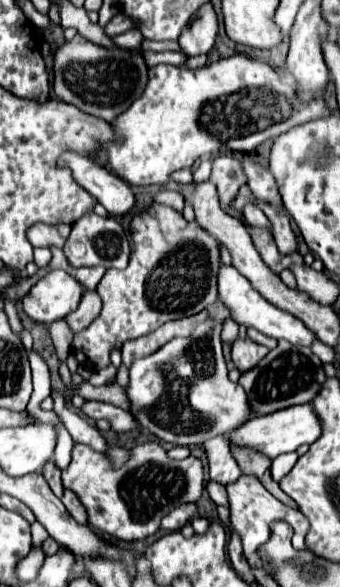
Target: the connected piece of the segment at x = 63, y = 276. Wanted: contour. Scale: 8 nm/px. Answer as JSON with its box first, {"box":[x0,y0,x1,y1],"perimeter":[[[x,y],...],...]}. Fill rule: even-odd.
{"box":[23,270,83,324],"perimeter":[[[51,270],[23,298],[23,312],[35,320],[51,324],[65,318],[79,306],[83,286],[65,270]]]}

